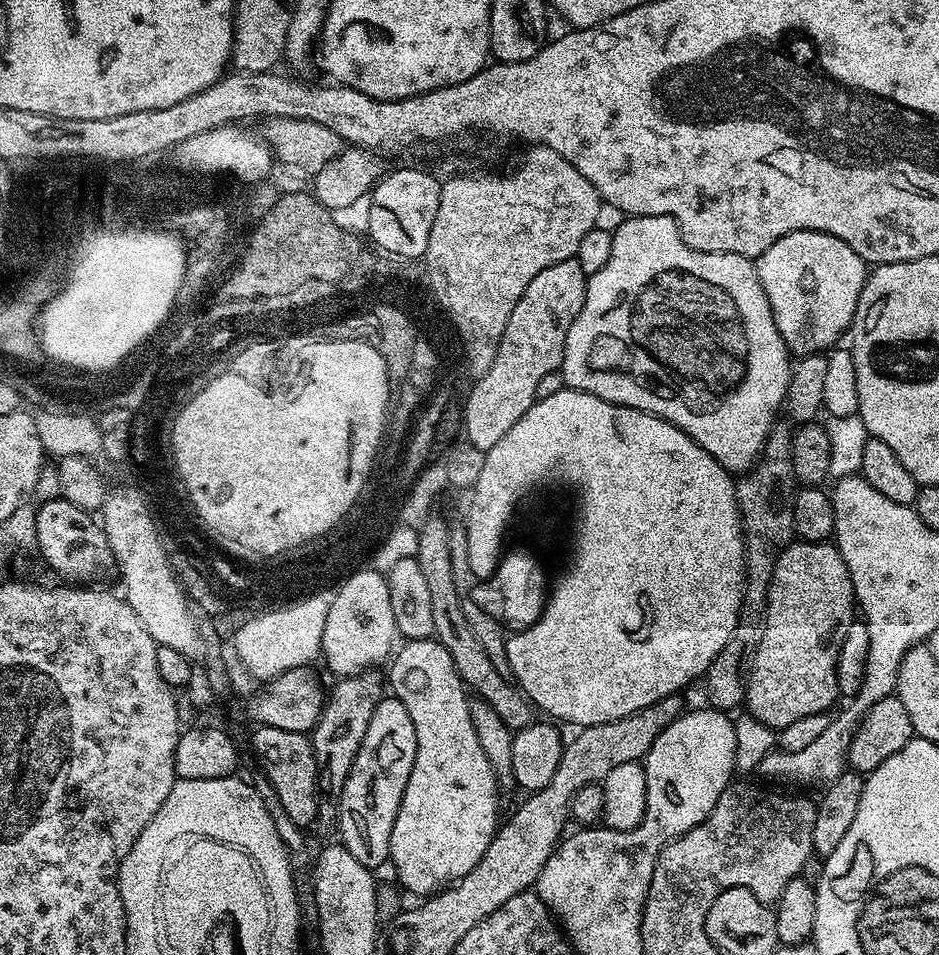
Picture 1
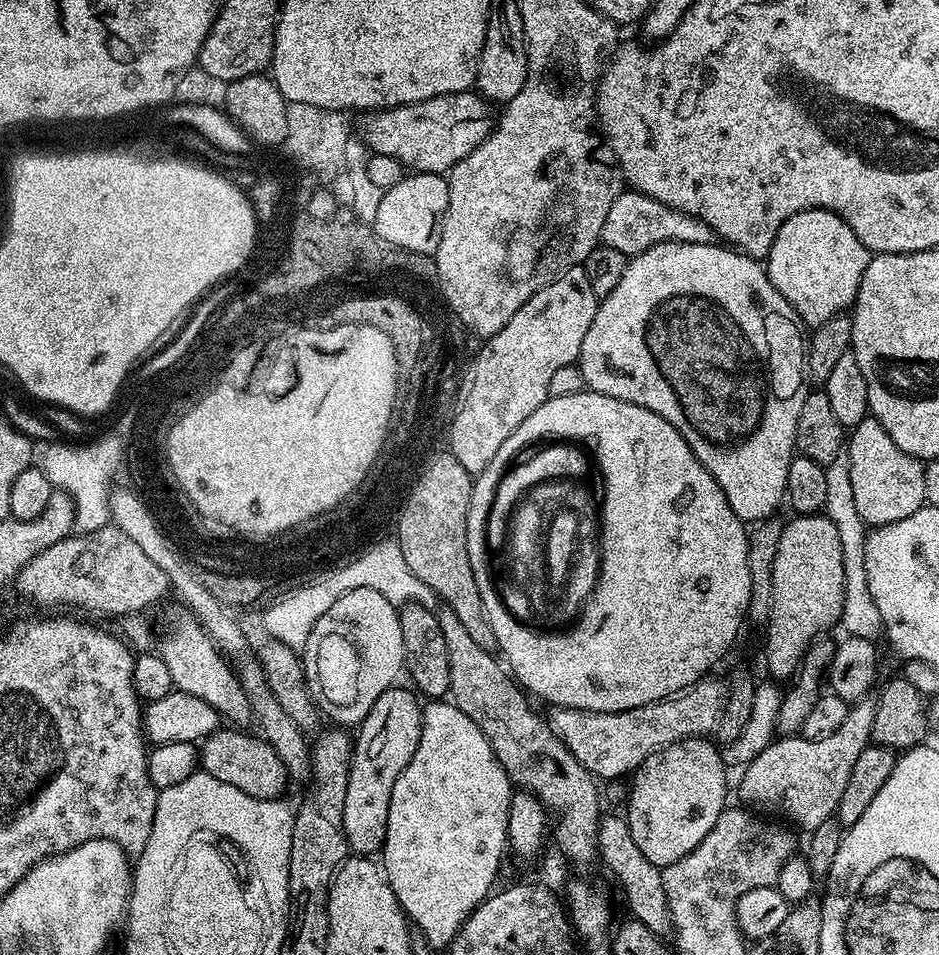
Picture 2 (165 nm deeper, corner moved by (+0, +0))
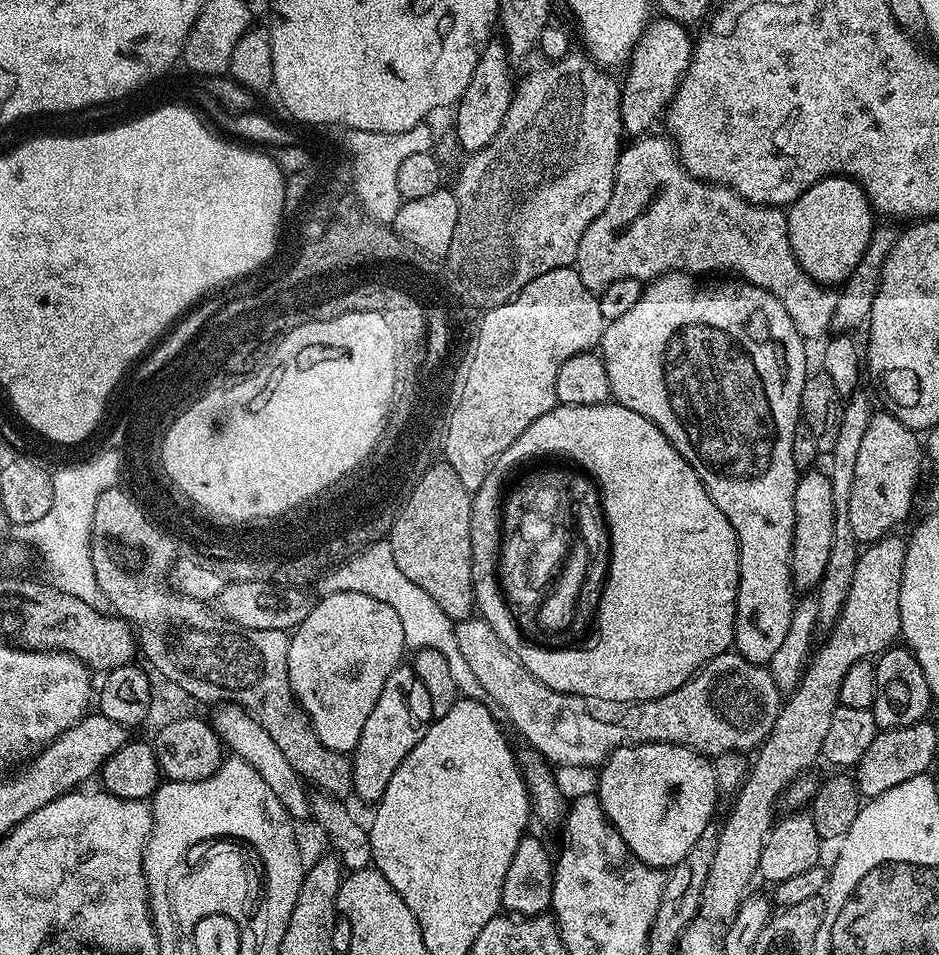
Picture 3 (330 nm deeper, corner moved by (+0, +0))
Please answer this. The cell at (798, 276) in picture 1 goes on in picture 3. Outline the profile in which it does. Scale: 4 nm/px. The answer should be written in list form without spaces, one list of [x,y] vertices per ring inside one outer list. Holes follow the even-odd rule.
[[[828,176],[803,192],[786,215],[790,246],[802,270],[818,284],[843,285],[866,253],[874,229],[872,204],[861,184],[849,176]]]

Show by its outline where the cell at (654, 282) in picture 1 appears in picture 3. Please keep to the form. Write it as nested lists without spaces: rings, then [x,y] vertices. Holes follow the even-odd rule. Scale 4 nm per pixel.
[[[669,272],[667,276],[657,276],[645,287],[642,298],[622,318],[607,321],[604,333],[598,345],[598,351],[604,357],[606,374],[610,374],[611,399],[615,403],[634,410],[634,414],[642,414],[694,466],[698,478],[706,486],[714,506],[726,514],[730,526],[734,526],[738,538],[740,551],[740,585],[736,599],[736,639],[735,651],[755,664],[767,665],[770,658],[778,651],[783,640],[786,639],[786,630],[790,630],[792,610],[794,607],[794,585],[792,583],[792,539],[794,538],[794,490],[798,473],[794,466],[794,434],[801,423],[800,403],[802,402],[802,386],[810,375],[808,368],[808,352],[806,341],[798,334],[790,314],[786,314],[786,306],[774,298],[766,290],[747,283],[739,278],[729,279],[729,284],[699,284],[695,275],[687,272]]]

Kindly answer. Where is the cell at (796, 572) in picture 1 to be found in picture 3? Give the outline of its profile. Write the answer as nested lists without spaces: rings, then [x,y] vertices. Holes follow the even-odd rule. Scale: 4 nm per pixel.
[[[809,470],[797,479],[794,490],[794,538],[792,539],[792,583],[797,589],[817,587],[829,561],[834,535],[834,494],[827,471]]]

